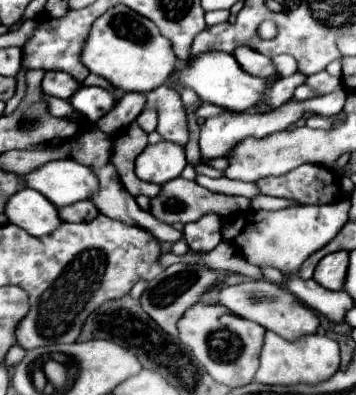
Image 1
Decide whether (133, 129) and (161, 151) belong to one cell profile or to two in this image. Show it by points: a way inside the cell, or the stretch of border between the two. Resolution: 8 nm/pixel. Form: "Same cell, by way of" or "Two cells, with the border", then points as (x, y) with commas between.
Two cells, with the border (149, 144), (136, 158), (135, 173), (146, 182), (161, 185)

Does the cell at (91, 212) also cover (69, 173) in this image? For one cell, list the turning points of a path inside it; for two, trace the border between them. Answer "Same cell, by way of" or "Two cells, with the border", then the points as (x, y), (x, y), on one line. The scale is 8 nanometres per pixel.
Two cells, with the border (59, 209), (62, 209), (66, 206), (76, 205), (78, 202), (81, 201), (91, 200)

